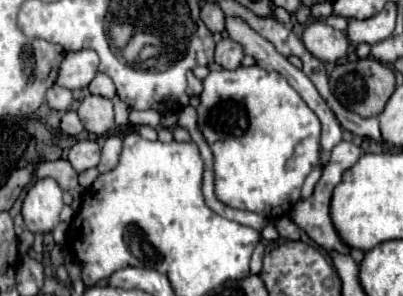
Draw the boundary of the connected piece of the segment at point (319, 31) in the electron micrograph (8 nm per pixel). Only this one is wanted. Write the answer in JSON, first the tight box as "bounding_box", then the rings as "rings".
{"bounding_box":[302,21,348,61],"rings":[[[312,21],[302,33],[304,47],[320,61],[338,61],[348,51],[348,41],[342,31],[328,27],[324,21]]]}

